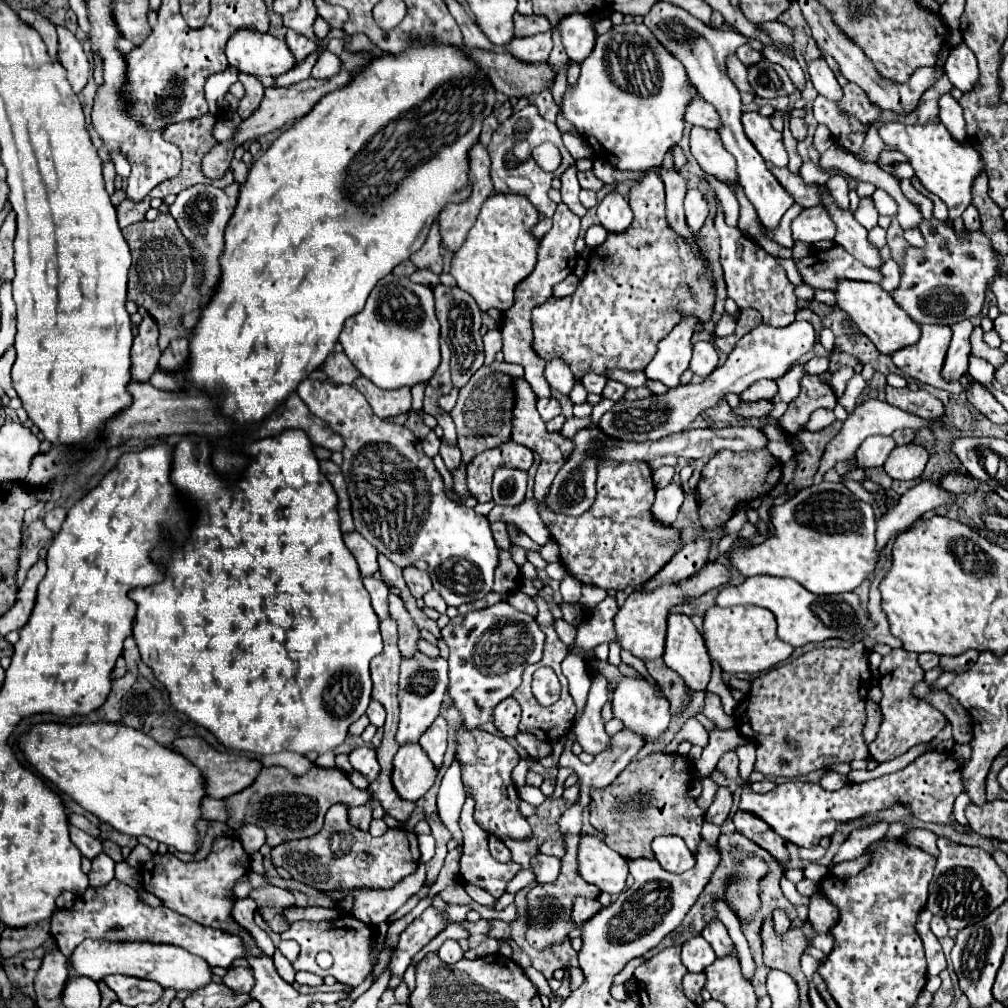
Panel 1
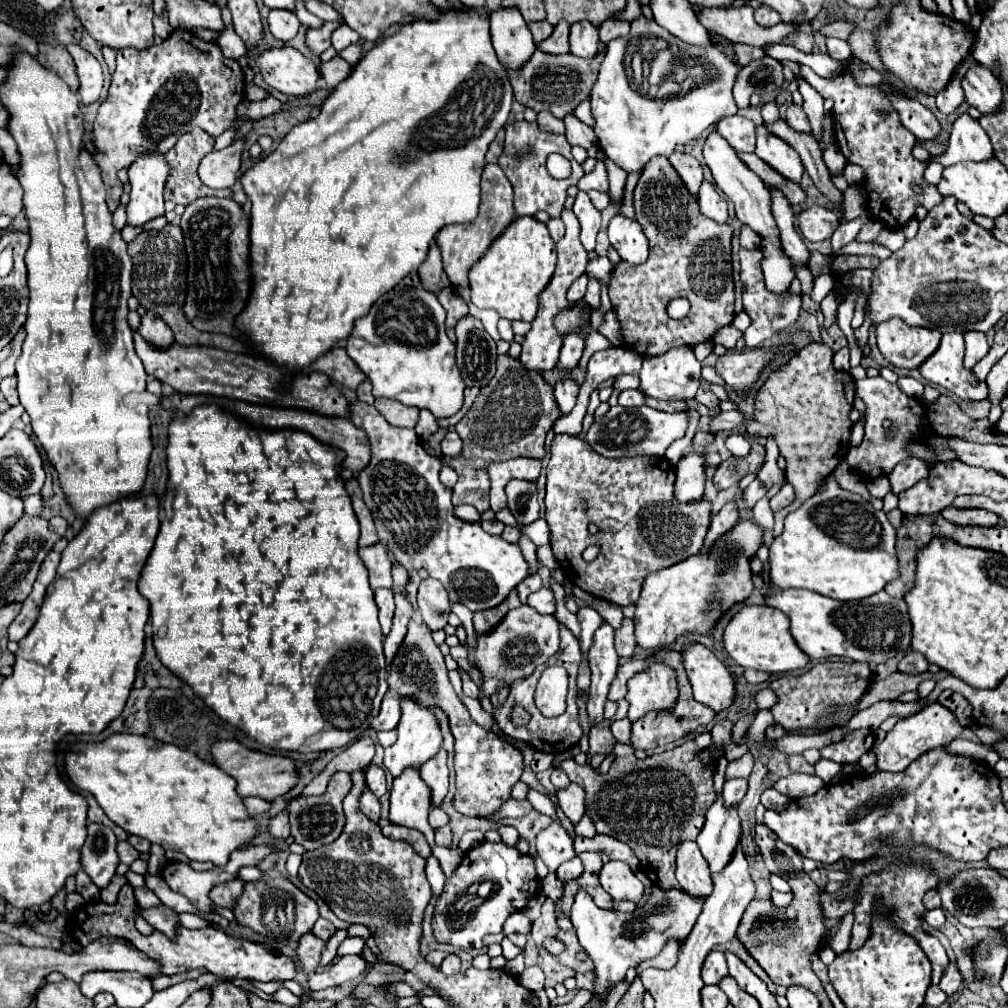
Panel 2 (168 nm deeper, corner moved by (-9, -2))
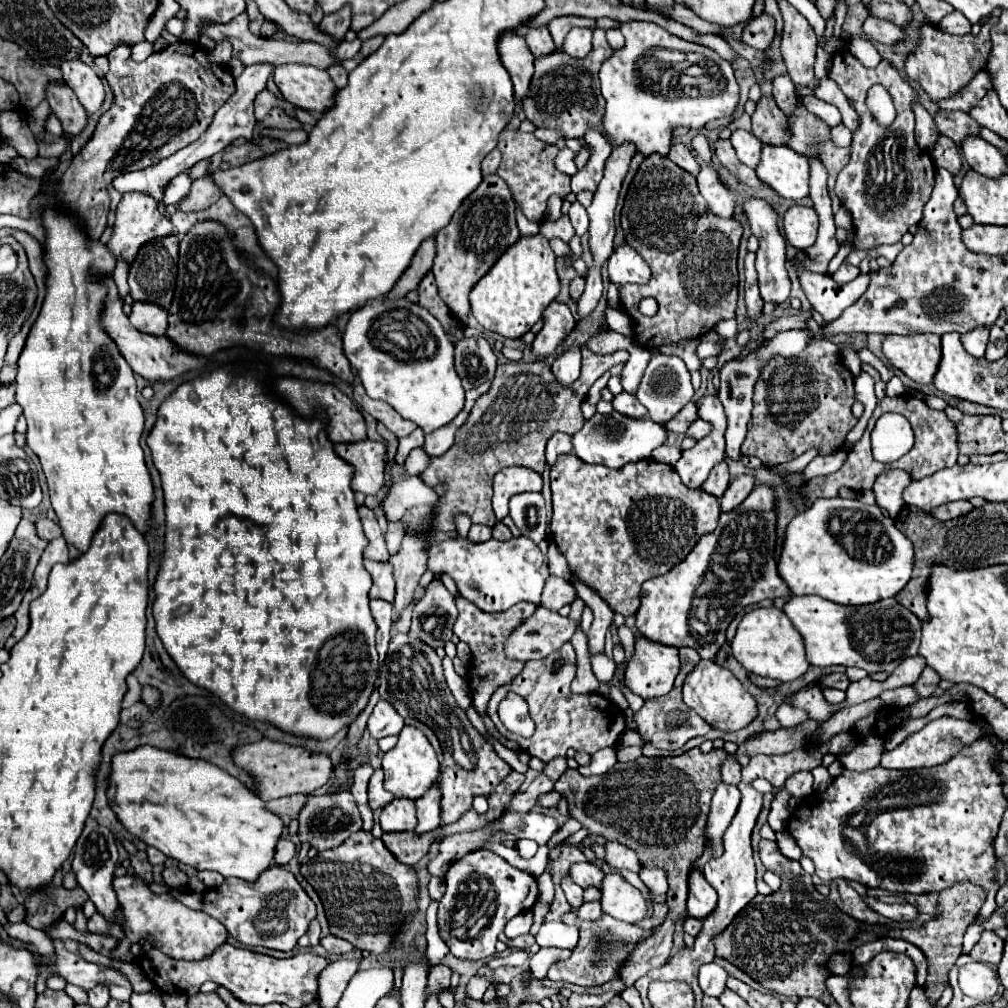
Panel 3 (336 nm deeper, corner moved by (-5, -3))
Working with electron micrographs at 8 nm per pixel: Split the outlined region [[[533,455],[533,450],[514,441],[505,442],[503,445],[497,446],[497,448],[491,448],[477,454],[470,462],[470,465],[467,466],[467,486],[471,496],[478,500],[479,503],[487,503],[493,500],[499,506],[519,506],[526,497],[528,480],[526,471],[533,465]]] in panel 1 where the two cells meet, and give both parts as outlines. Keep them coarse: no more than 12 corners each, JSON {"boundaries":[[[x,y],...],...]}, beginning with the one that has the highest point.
{"boundaries":[[[514,441],[477,454],[467,486],[479,503],[492,501],[496,470],[527,471],[533,450]],[[500,468],[491,491],[499,506],[519,506],[528,474]]]}

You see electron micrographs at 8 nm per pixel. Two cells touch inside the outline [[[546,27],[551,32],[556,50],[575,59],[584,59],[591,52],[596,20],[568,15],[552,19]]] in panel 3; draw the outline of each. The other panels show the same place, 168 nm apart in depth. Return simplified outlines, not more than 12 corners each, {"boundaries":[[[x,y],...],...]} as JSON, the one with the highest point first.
{"boundaries":[[[568,15],[552,19],[546,27],[556,50],[571,28],[595,30],[596,20]],[[571,28],[560,50],[575,59],[591,52],[593,30]]]}

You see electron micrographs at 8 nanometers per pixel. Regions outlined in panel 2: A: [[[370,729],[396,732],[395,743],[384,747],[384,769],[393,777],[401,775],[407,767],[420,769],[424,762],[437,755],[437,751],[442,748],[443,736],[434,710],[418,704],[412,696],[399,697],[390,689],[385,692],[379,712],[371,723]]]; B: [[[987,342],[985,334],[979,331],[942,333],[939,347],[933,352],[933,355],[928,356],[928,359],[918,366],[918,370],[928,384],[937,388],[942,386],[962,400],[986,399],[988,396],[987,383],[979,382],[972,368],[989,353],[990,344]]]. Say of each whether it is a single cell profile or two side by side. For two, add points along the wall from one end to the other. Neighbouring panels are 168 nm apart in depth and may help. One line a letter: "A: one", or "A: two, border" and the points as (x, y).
A: two, border (400, 697), (400, 717), (394, 729)
B: two, border (964, 333), (963, 341), (965, 348), (962, 363), (965, 368), (971, 371)

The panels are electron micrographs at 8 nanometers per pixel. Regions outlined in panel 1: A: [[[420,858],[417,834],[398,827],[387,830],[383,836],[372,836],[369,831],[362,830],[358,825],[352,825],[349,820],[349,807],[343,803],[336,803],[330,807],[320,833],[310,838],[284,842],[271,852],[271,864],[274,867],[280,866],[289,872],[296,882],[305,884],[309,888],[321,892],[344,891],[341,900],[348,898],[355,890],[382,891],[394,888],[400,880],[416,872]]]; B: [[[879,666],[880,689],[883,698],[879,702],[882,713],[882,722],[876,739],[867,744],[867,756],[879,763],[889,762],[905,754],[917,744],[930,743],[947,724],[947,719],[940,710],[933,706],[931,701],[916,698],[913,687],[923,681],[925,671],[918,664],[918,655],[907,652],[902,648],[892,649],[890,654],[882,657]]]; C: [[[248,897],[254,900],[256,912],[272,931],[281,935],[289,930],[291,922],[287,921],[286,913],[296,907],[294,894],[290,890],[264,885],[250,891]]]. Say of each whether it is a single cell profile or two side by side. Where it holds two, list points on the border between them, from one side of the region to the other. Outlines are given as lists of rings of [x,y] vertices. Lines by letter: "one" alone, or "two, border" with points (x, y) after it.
A: one
B: one
C: one

